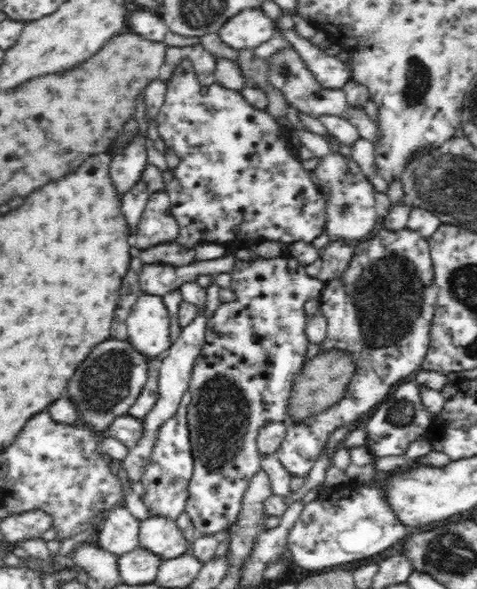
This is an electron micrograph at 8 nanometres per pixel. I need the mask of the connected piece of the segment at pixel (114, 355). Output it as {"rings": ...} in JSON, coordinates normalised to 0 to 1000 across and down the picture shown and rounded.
{"rings":[[[266,569],[252,576],[231,572],[201,586],[143,654],[143,671],[161,684],[166,715],[220,735],[239,708],[264,701],[273,684],[281,684],[298,654],[310,647],[317,623],[314,608],[285,594]]]}

